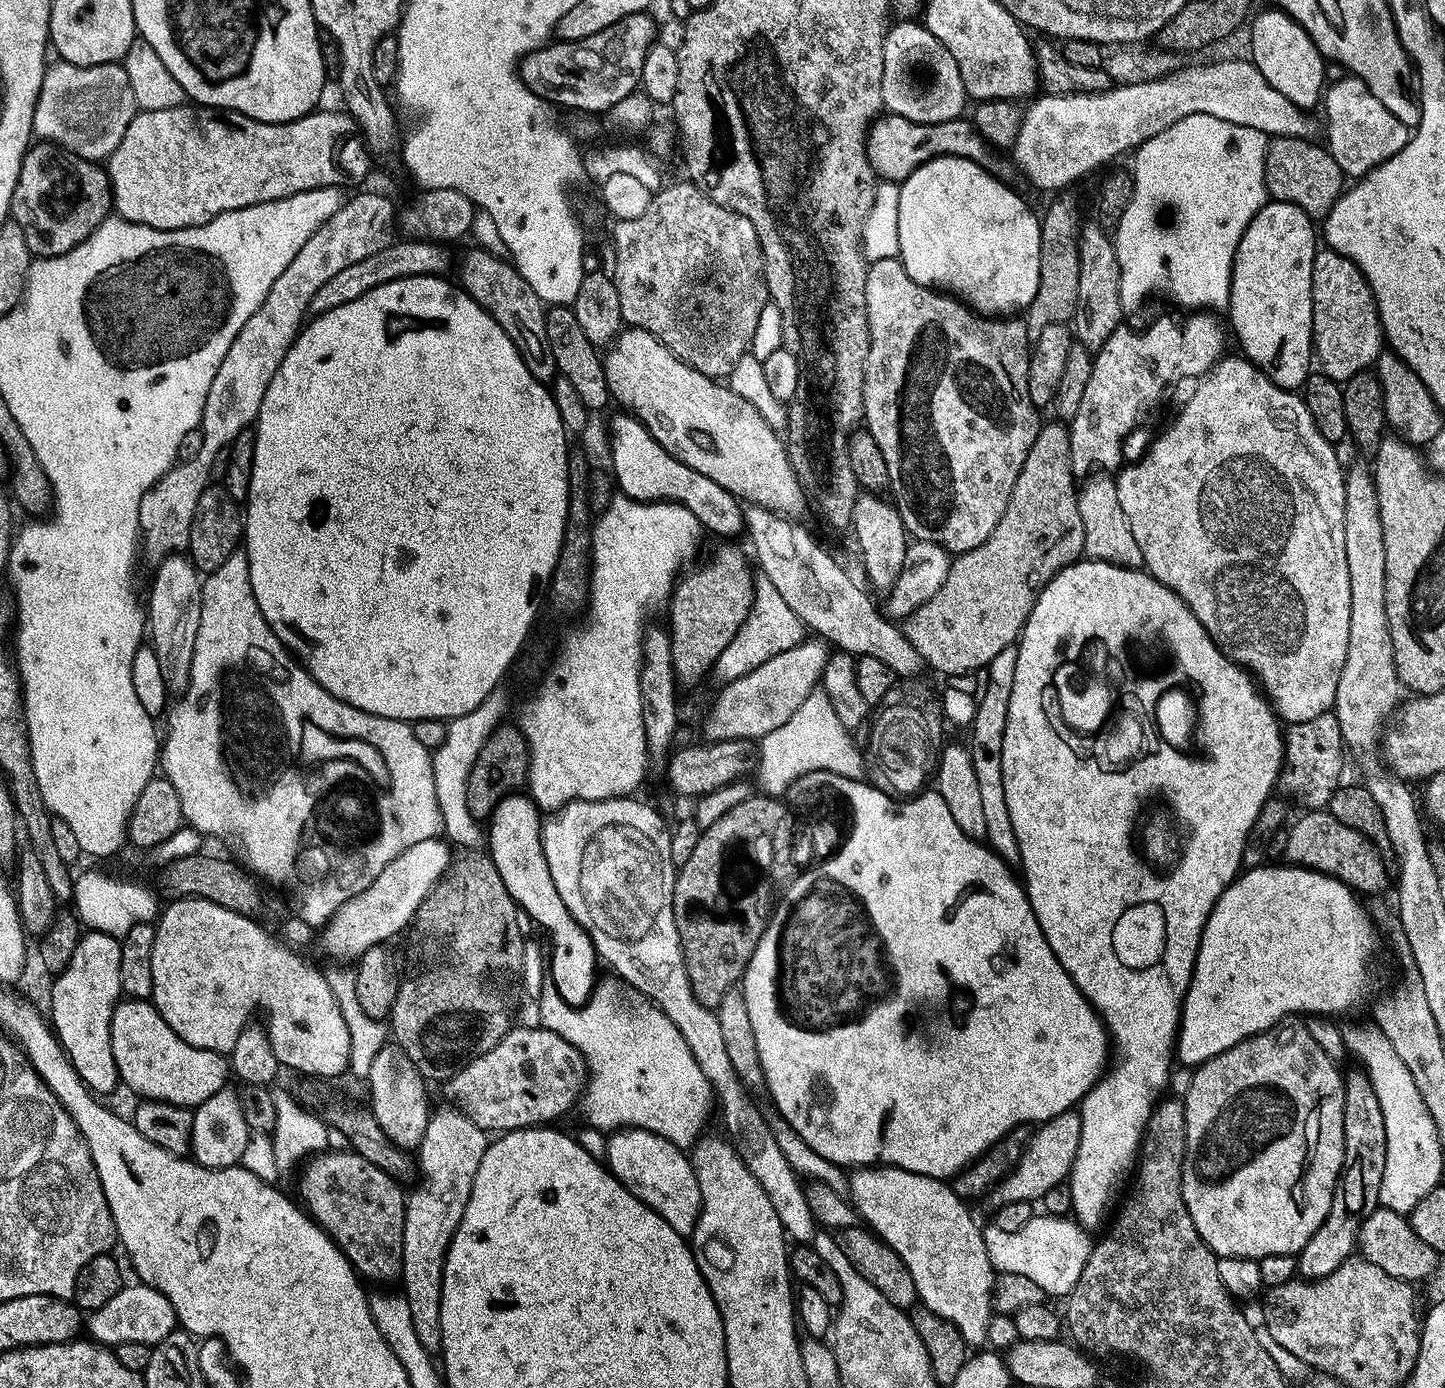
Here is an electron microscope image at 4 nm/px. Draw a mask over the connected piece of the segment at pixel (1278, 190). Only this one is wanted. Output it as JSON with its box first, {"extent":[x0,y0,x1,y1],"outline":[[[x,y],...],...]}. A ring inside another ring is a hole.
{"extent":[1264,136,1346,218],"outline":[[[1277,136],[1269,143],[1268,153],[1264,159],[1264,185],[1268,187],[1268,195],[1271,199],[1296,204],[1307,216],[1323,218],[1328,215],[1328,211],[1332,209],[1341,192],[1345,191],[1346,177],[1327,147],[1320,145],[1319,148],[1312,140]]]}

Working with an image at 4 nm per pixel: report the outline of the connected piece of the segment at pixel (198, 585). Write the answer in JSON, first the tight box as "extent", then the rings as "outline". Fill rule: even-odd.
{"extent":[146,554,202,694],"outline":[[[184,554],[164,557],[157,568],[160,569],[152,580],[152,597],[148,604],[146,600],[146,628],[169,693],[183,694],[192,682],[194,638],[198,638],[198,622],[202,622],[202,576]]]}

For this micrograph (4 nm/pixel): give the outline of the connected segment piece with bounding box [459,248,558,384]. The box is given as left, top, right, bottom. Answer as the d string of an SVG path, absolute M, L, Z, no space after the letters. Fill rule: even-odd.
M473 248L460 268L459 283L472 300L478 302L515 342L520 357L526 362L531 376L543 384L551 383L557 376L556 363L550 352L546 336L546 306L534 292L534 288L520 275L515 267L499 255L487 249Z

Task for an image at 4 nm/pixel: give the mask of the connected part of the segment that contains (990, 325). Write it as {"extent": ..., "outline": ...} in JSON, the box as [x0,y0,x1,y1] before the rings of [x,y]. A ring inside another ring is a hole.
{"extent":[864,256,1042,554],"outline":[[[896,256],[873,260],[869,263],[866,274],[866,314],[868,329],[872,332],[872,345],[868,351],[868,361],[864,371],[864,420],[866,428],[871,432],[886,460],[890,496],[900,512],[904,528],[913,541],[925,540],[931,544],[937,544],[949,554],[974,550],[974,546],[982,546],[982,542],[990,538],[990,530],[998,526],[998,518],[1002,518],[1010,502],[1014,482],[1018,482],[1022,462],[1026,462],[1026,454],[1030,446],[1034,446],[1034,438],[1038,438],[1042,427],[1041,413],[1036,404],[1030,402],[1028,389],[1028,357],[1030,355],[1028,325],[1020,318],[989,318],[987,315],[977,314],[959,299],[914,282],[914,278],[906,274],[903,262]]]}

